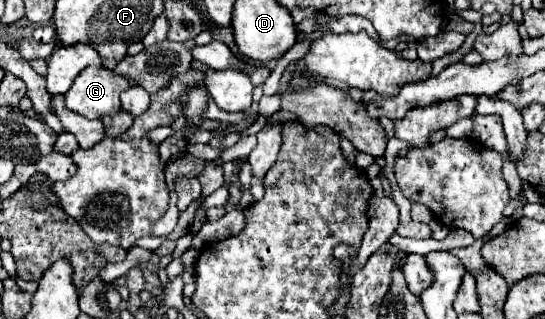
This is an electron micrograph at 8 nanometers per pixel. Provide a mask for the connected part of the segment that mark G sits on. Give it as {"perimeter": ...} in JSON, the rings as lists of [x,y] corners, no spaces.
{"perimeter":[[[87,67],[79,73],[71,89],[65,93],[67,109],[87,117],[113,117],[121,111],[119,95],[129,89],[129,81],[105,67]]]}

